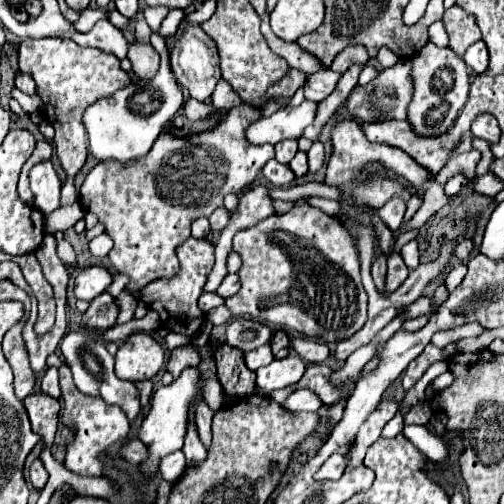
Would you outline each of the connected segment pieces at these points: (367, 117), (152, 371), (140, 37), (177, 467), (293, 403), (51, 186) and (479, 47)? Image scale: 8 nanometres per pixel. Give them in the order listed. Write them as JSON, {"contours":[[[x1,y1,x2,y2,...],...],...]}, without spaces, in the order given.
{"contours":[[[400,57,394,67,382,69,382,73,368,85,356,87,344,103,344,111,354,117,358,123,370,121,388,121,388,119,406,119,408,105,414,95,414,79,410,79,410,57]],[[132,333,116,353,116,375,126,381,152,379,164,363,164,349,148,333]],[[134,19,135,36,139,42,150,43,153,33,145,20]],[[182,450,175,451,161,459,160,472,166,481,176,481,182,474,186,465,186,459]],[[296,389,282,407,288,411,318,411,322,407,322,399,312,389]],[[40,161,30,169,30,189,34,195,34,207,44,215,50,215,60,205,62,181,54,171,52,161]],[[480,39,474,45,470,45,466,55,464,55,464,61,476,73,486,71,486,67,488,67,488,49,486,49,486,43]]]}

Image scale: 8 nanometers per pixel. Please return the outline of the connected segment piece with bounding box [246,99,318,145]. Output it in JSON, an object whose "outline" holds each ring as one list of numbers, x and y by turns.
{"outline":[[304,99,298,107,284,107,270,117,258,119,254,125,248,127,246,137,254,145,272,143,276,145,282,139,298,139,302,131,314,121,314,109,318,107,316,101]]}

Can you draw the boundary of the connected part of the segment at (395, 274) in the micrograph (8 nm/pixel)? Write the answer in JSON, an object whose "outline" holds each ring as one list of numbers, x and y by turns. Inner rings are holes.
{"outline":[[392,253,388,257,388,273,386,273,384,297,388,297,394,289,398,289,406,277,408,277,408,267,404,265,404,261,402,261,402,257,398,253]]}

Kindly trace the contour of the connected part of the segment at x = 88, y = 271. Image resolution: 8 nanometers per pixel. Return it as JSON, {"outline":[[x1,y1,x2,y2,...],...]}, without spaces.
{"outline":[[94,265,94,267,84,267,78,277,76,277,76,285,74,285,74,295,76,299,84,299,84,301,92,301,98,293,106,291,106,287,112,283,112,273,102,267,102,265]]}

